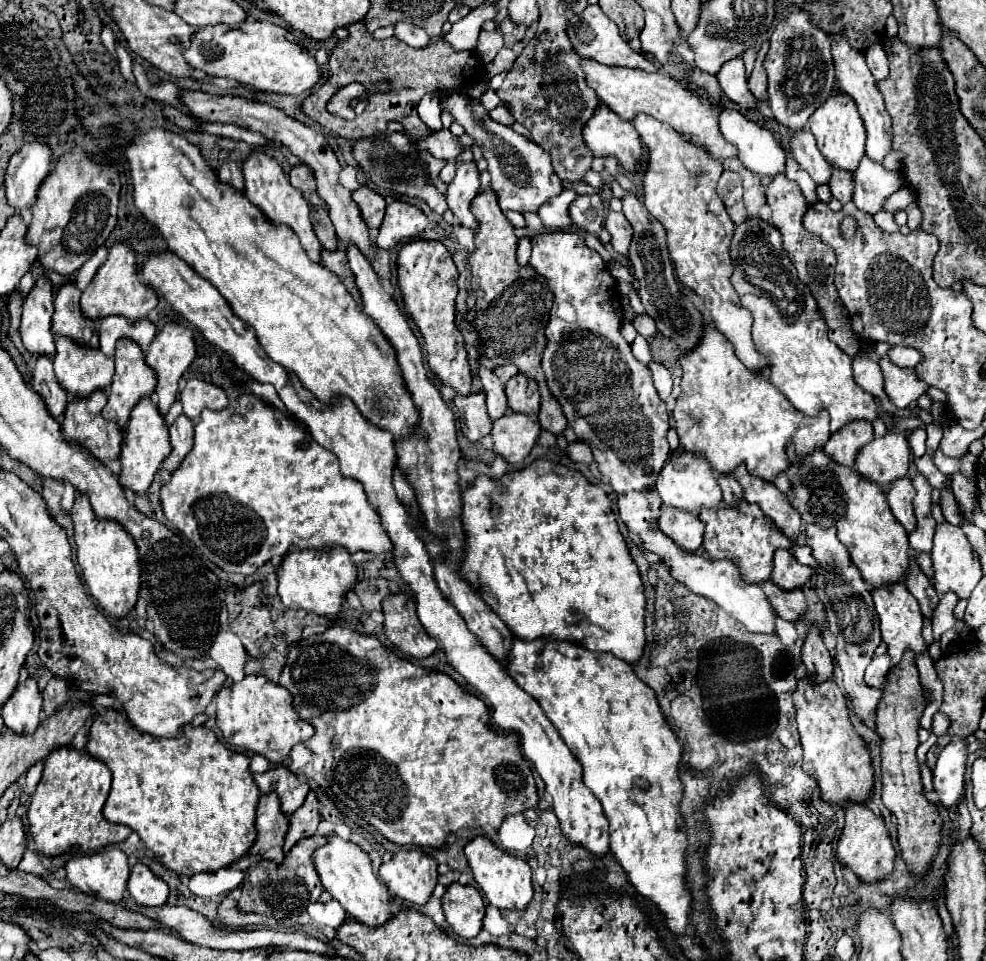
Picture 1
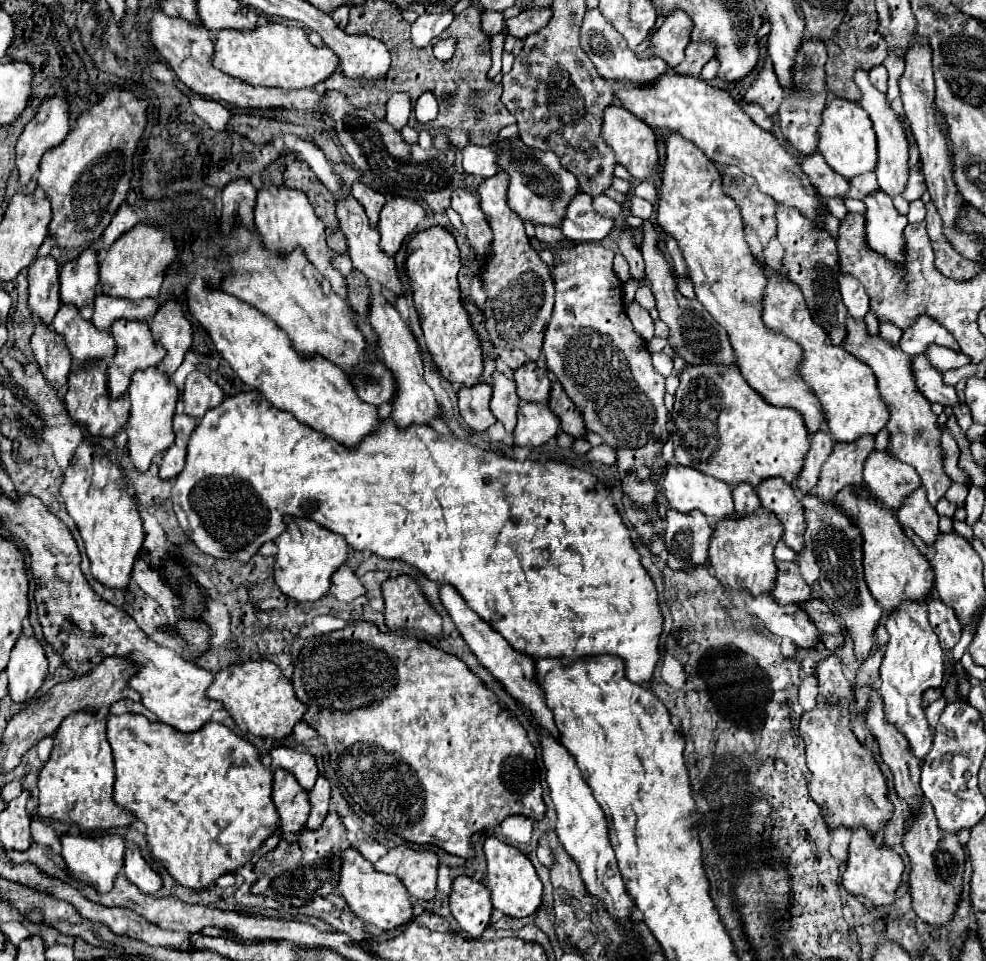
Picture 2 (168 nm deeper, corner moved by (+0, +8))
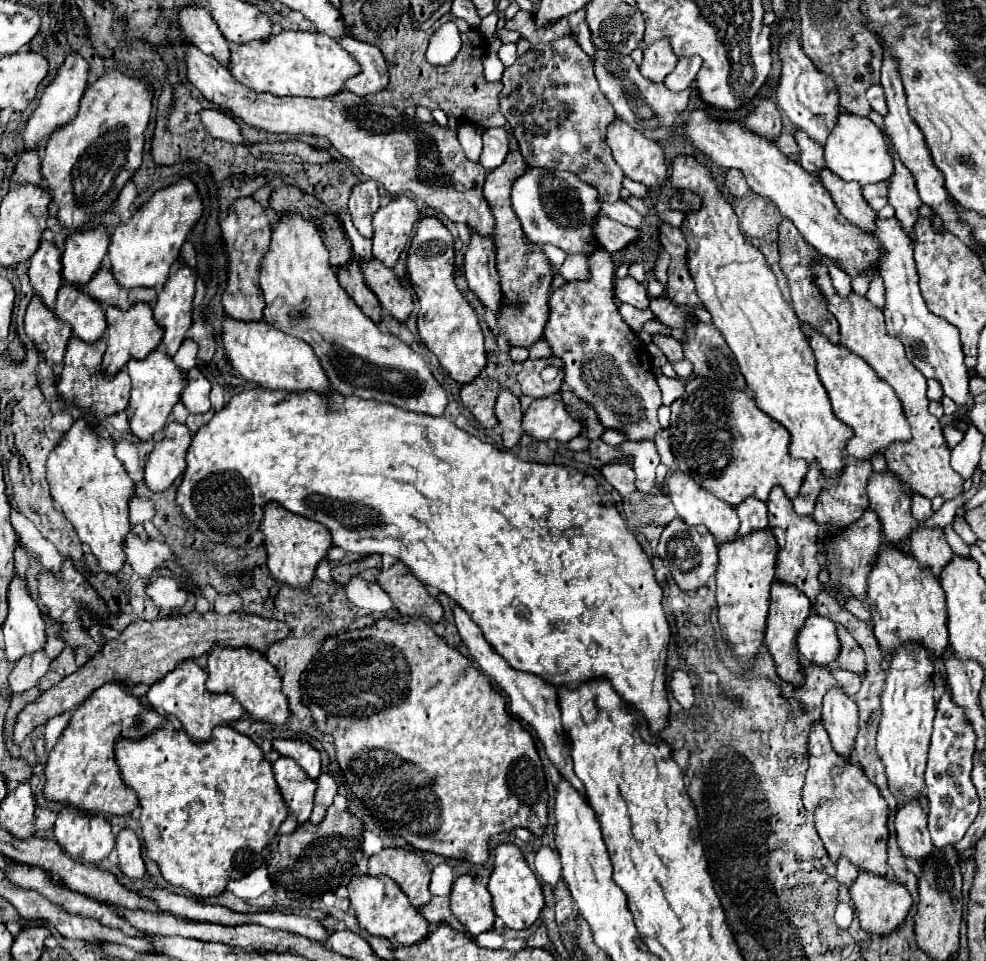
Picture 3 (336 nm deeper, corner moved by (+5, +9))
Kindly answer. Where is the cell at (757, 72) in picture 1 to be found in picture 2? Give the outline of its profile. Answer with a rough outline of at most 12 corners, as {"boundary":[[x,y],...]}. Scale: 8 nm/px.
{"boundary":[[769,58],[743,100],[777,114],[783,90]]}

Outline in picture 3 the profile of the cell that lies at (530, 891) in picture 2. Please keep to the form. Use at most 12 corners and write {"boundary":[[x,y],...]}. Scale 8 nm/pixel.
{"boundary":[[512,843],[494,849],[494,913],[516,931],[544,907],[540,881]]}

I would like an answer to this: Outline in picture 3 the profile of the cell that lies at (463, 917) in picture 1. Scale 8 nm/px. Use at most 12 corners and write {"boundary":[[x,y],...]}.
{"boundary":[[472,875],[450,893],[454,917],[470,937],[494,925],[490,891]]}

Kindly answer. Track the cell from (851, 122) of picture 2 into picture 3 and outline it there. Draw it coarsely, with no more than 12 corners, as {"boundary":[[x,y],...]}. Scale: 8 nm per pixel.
{"boundary":[[838,115],[826,167],[860,185],[894,171],[882,131],[868,117]]}

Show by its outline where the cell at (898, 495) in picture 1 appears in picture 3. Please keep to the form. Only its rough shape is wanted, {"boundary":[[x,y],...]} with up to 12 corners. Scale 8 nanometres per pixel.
{"boundary":[[914,529],[910,551],[936,577],[952,559],[942,529]]}

